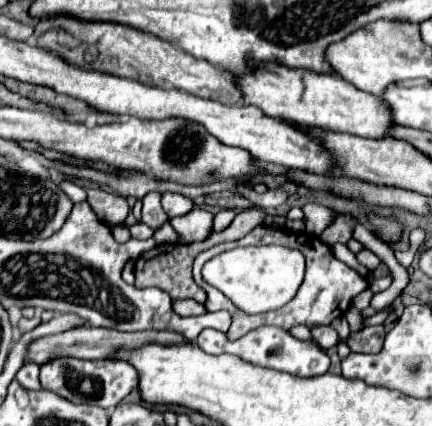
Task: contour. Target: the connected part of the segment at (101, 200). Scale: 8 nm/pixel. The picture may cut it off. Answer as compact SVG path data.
M89 189L87 203L95 211L95 215L103 223L109 223L109 225L121 225L121 223L125 223L125 217L129 215L127 199L107 193L103 189Z

